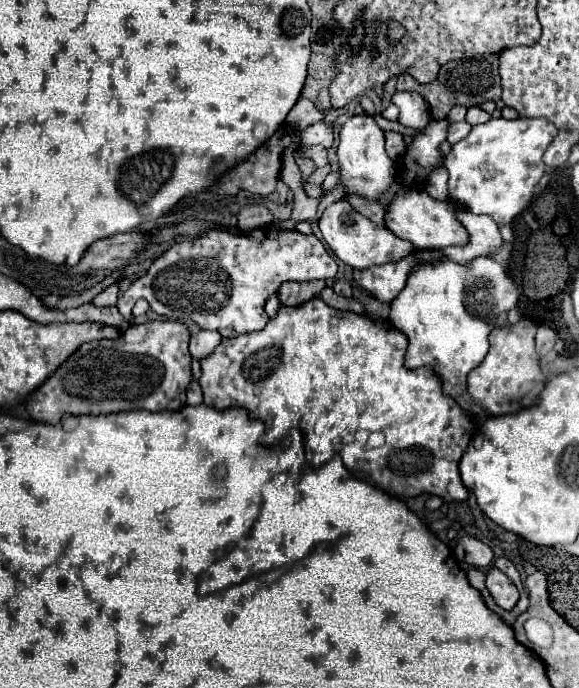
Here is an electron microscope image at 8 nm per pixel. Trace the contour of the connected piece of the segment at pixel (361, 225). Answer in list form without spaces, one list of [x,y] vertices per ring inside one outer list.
[[[338,200],[336,204],[330,204],[324,214],[318,220],[318,226],[322,230],[324,242],[330,246],[330,250],[350,268],[370,268],[386,262],[398,262],[412,254],[414,246],[406,240],[400,240],[392,232],[384,232],[382,226],[370,222],[366,216],[358,214],[346,200]]]

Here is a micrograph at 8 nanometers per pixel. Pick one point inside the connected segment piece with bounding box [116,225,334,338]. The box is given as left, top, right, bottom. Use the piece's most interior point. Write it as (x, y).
(220, 280)

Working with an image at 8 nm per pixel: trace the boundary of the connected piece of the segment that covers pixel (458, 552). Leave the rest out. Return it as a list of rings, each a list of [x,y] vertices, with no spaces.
[[[464,535],[458,539],[454,556],[458,562],[466,562],[470,566],[484,566],[484,568],[488,568],[488,564],[492,564],[492,558],[494,558],[492,550],[484,542],[470,535]]]

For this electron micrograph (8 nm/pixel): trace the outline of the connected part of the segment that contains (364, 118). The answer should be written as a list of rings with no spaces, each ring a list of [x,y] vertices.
[[[354,114],[346,120],[340,130],[338,144],[338,162],[340,162],[340,180],[346,186],[346,192],[354,192],[366,198],[378,198],[394,182],[394,162],[384,150],[384,132],[370,114]]]

